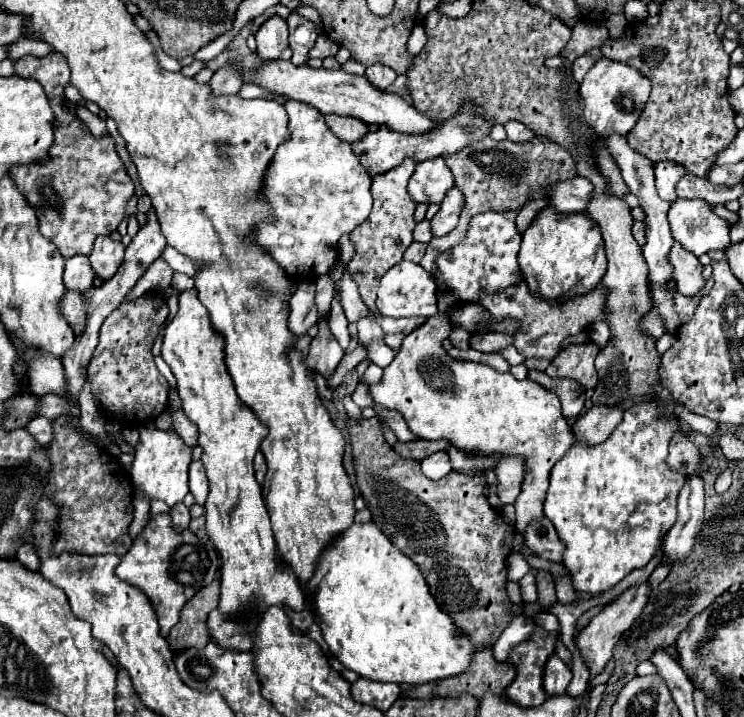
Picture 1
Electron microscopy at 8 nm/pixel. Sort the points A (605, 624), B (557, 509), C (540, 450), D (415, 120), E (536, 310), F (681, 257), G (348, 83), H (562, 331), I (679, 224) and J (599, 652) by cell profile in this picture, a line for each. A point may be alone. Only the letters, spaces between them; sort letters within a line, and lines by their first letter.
A J
B
C
D G
E H
F
I

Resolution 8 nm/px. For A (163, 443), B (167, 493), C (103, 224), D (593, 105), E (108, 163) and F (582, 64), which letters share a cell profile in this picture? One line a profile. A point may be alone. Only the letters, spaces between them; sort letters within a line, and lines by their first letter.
A B
C E
D
F

